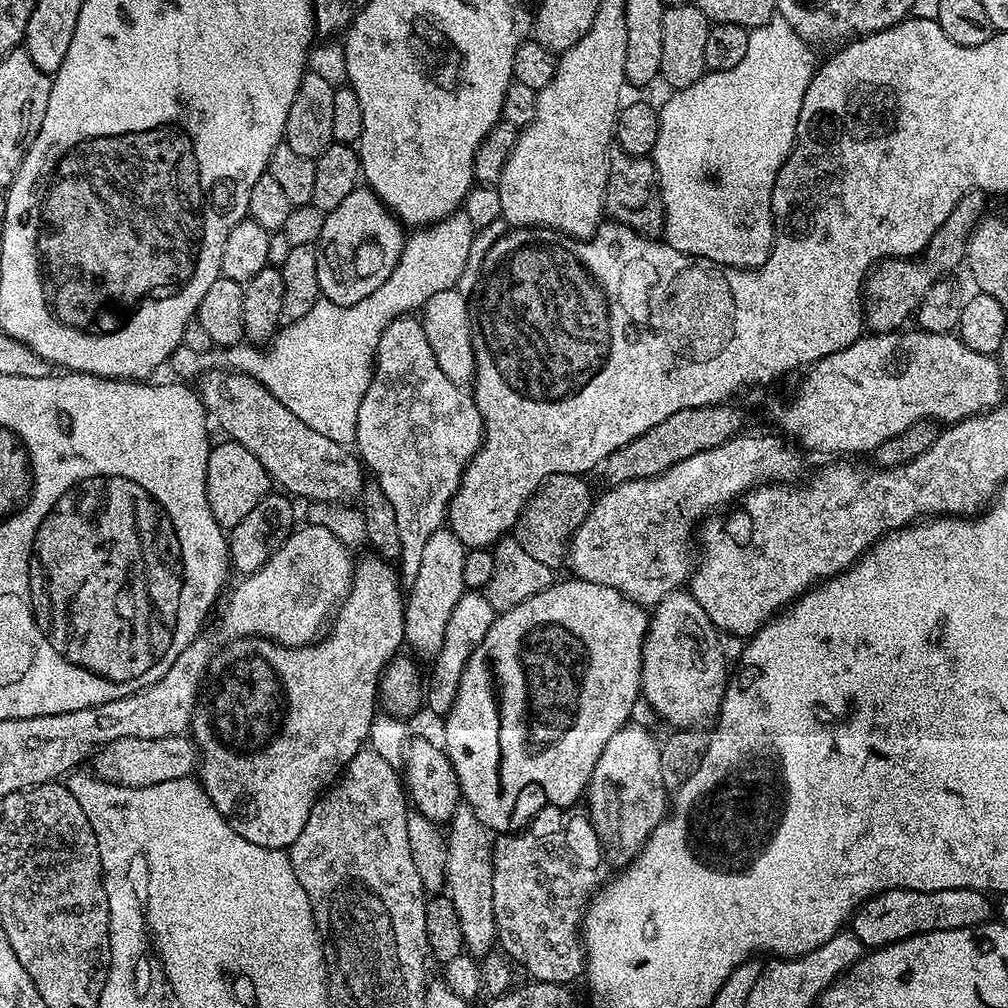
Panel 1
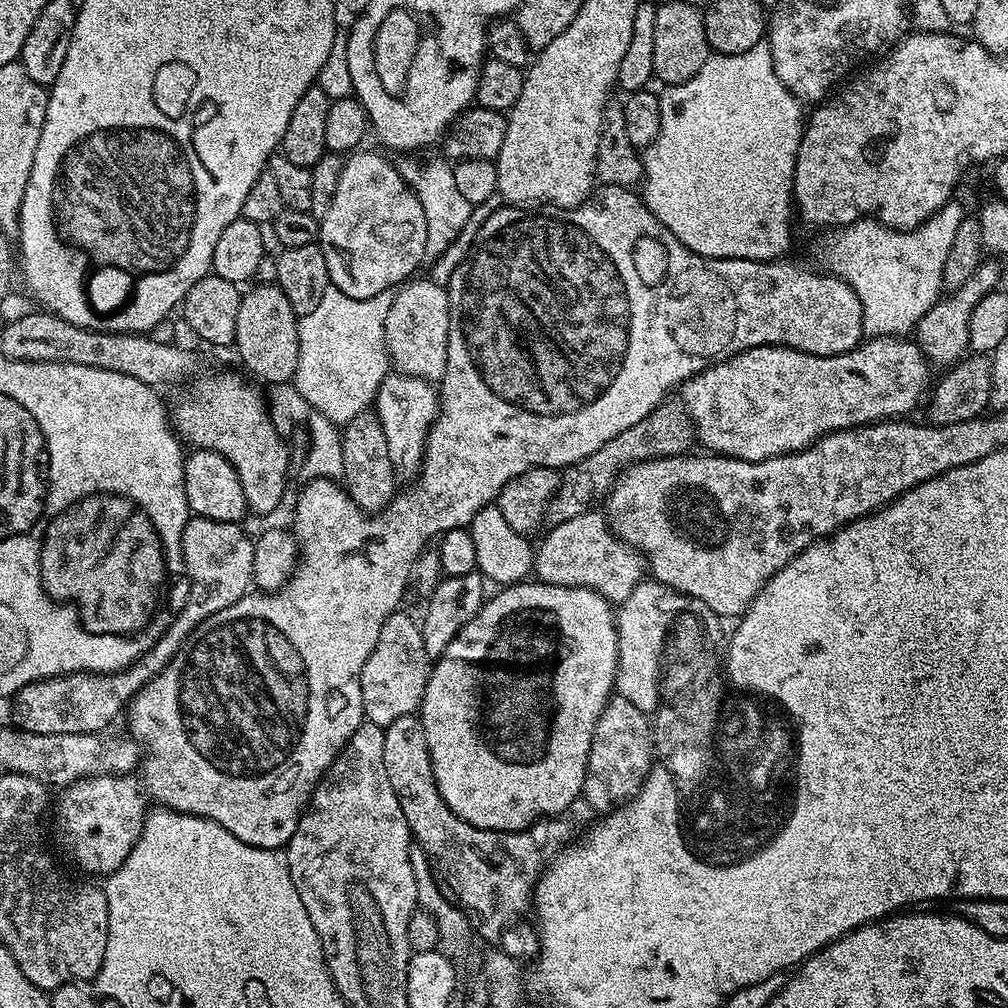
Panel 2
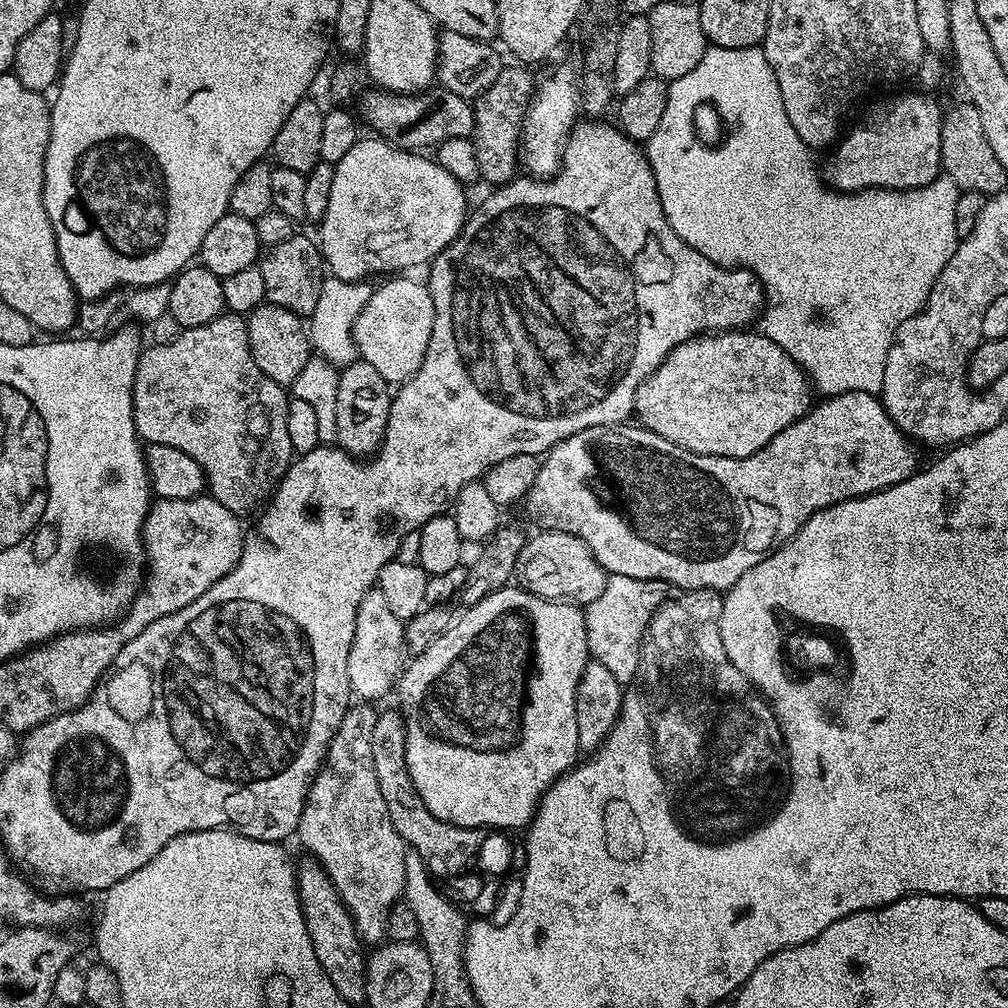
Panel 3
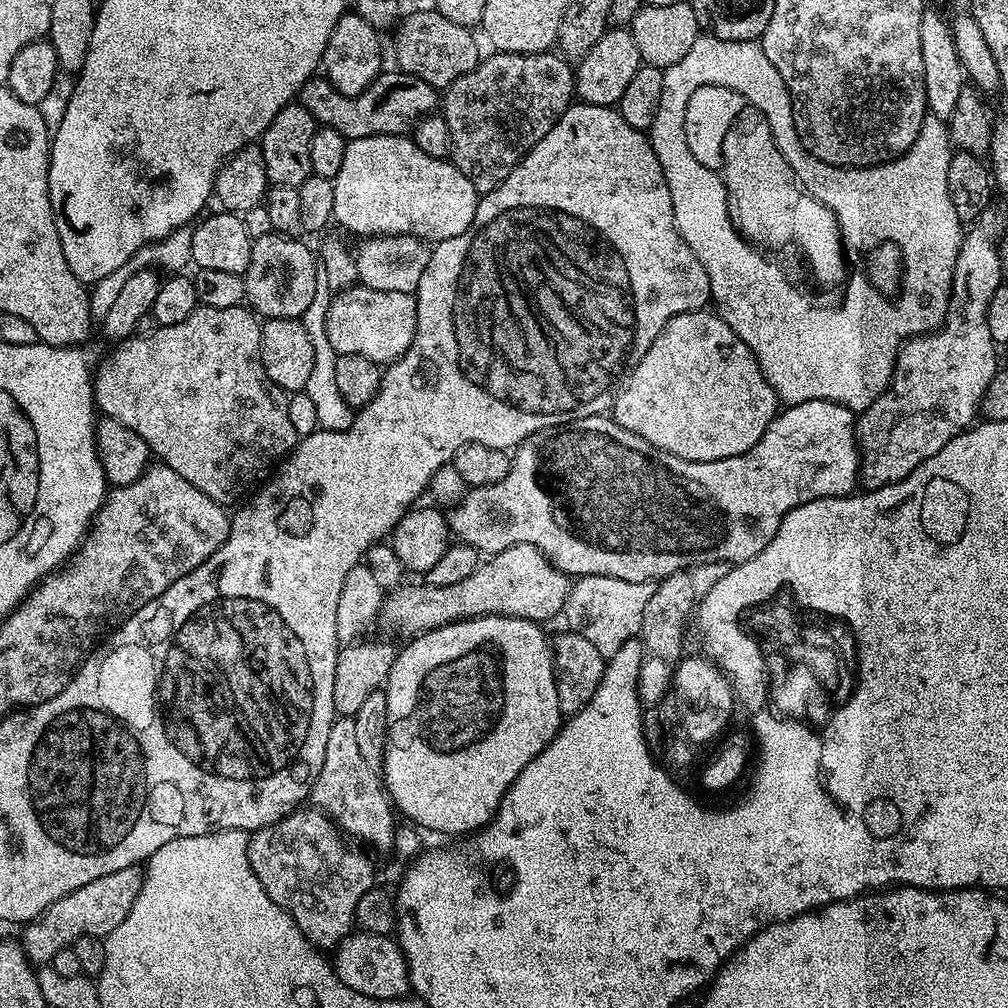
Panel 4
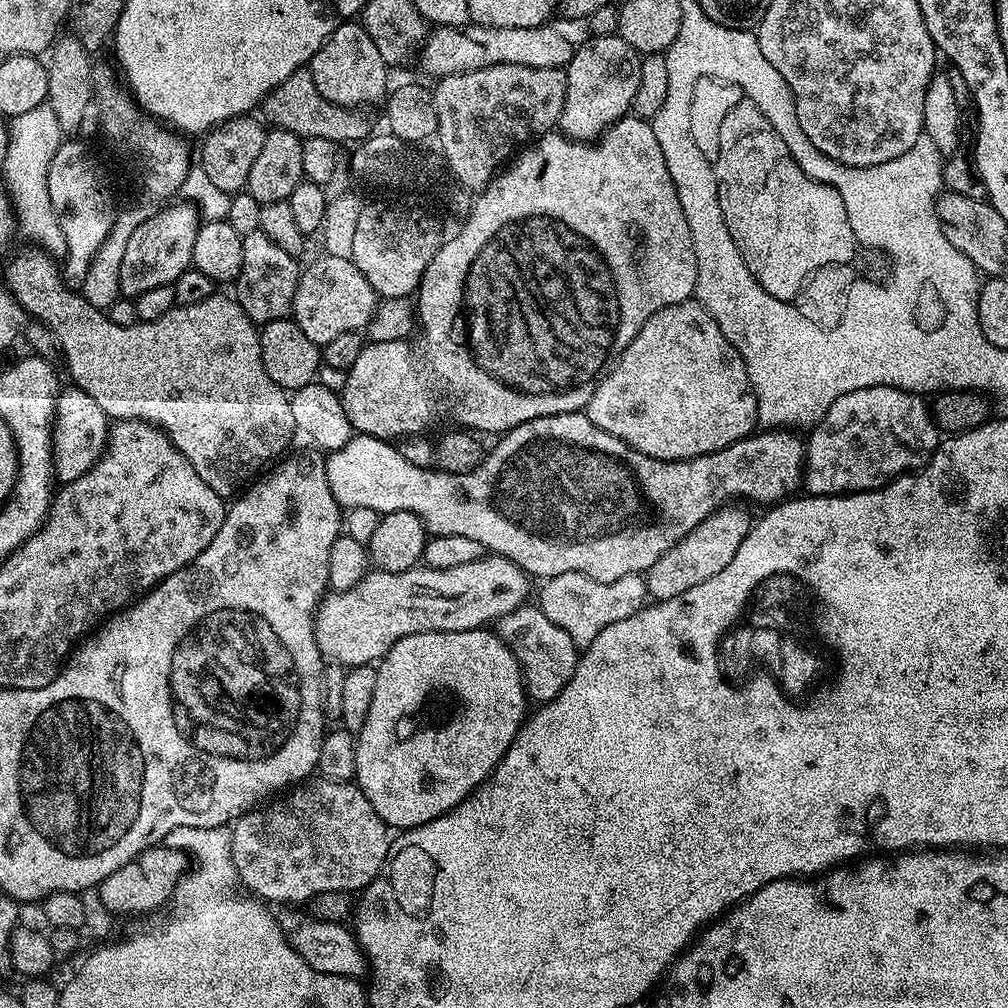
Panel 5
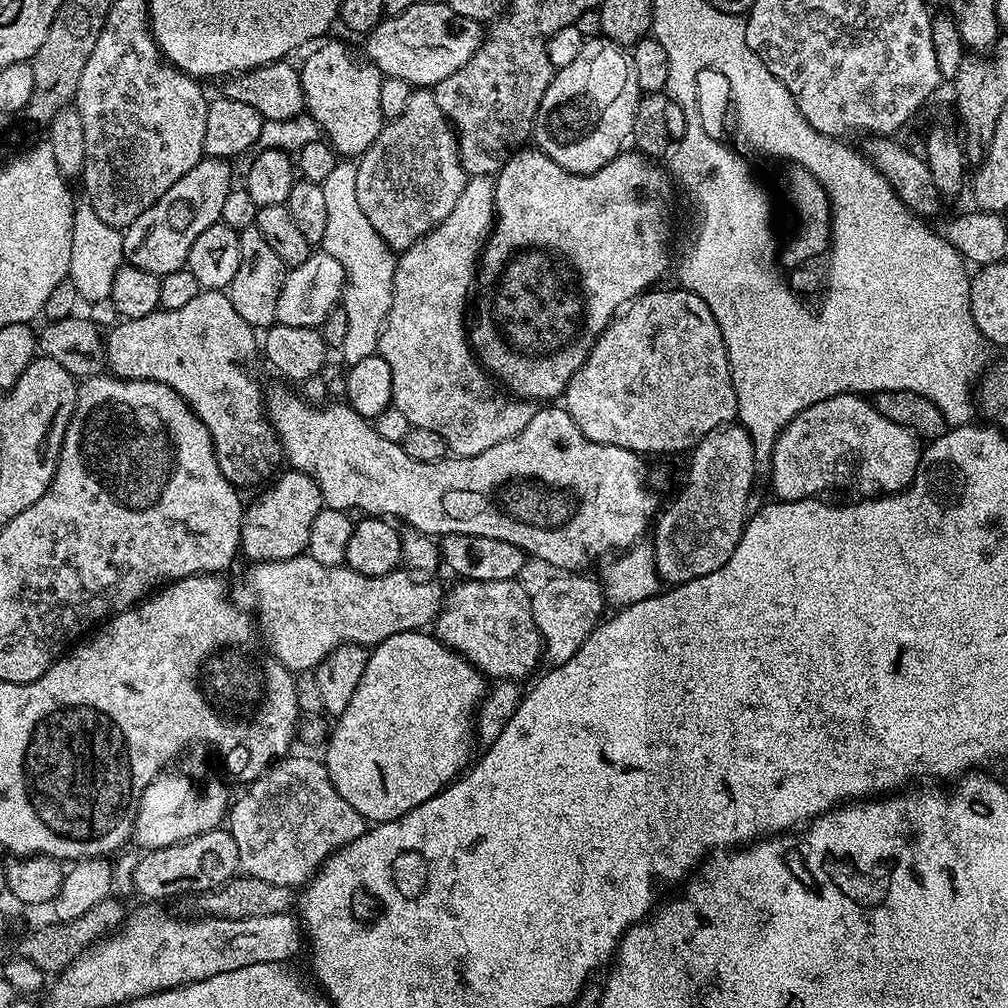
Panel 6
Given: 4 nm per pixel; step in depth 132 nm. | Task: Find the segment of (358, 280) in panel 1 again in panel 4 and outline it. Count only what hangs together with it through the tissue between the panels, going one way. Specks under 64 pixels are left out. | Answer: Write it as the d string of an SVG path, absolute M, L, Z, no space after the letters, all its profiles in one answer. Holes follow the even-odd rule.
M407 135L371 136L370 138L349 140L348 145L346 146L346 158L342 162L342 170L338 170L338 174L336 175L335 180L332 181L332 185L334 186L333 221L335 221L345 233L353 232L354 235L360 236L359 238L414 235L425 242L439 242L446 238L454 238L458 234L462 234L462 230L466 230L466 226L470 226L474 222L474 210L478 210L478 202L481 197L481 193L474 190L474 185L470 183L470 178L466 178L466 174L462 174L462 170L458 170L451 159L430 157L430 155L426 154L426 151L420 149L415 141Z

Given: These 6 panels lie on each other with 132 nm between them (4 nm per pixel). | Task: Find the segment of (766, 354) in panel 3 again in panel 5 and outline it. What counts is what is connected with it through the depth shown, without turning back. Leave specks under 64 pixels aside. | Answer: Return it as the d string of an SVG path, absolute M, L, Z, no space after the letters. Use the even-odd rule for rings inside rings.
M695 299L666 306L662 310L658 310L658 314L654 314L648 319L646 326L642 326L642 330L638 330L634 342L630 342L630 346L626 346L620 359L612 365L608 375L597 383L594 394L588 403L586 415L590 418L590 422L594 422L594 426L606 430L606 434L614 434L614 438L626 442L634 450L659 460L693 460L696 456L721 452L726 446L738 442L743 436L753 435L758 428L756 396L752 393L750 378L746 374L746 362L740 357L738 350L734 350L734 346L730 346L726 334L722 334L722 330L718 330L718 322L714 322L714 318L710 318L708 311Z

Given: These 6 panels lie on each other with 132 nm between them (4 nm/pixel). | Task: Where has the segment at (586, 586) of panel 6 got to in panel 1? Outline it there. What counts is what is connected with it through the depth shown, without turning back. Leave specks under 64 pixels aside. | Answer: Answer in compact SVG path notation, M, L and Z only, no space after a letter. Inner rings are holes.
M681 590L672 592L662 602L658 602L650 612L648 632L644 636L642 652L642 674L640 675L640 690L642 700L647 707L667 707L668 713L674 719L683 720L685 717L706 716L719 717L724 703L724 691L728 688L730 670L723 666L726 648L720 645L721 633L712 625L706 610L698 606L691 591Z

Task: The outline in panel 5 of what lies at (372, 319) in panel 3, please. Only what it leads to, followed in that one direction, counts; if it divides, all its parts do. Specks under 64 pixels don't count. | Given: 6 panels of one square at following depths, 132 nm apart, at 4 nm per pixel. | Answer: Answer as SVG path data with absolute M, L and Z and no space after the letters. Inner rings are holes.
M320 254L309 268L300 273L298 290L294 294L292 316L297 326L317 346L323 346L343 332L367 329L378 307L378 295L354 261L346 257Z

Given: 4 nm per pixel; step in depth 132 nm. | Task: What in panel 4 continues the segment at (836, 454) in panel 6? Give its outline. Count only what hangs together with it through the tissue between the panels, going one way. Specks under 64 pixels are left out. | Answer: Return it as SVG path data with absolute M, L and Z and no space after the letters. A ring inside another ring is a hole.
M989 210L980 215L980 219L971 225L972 228L963 233L960 241L960 249L958 250L958 258L954 262L954 270L952 271L952 286L948 294L948 313L944 316L944 322L939 328L925 332L921 335L911 337L900 345L900 354L896 357L896 369L892 372L892 381L885 388L884 392L878 399L873 402L864 412L859 413L856 421L856 434L858 437L858 447L860 449L860 475L865 489L871 490L881 488L887 484L897 484L902 478L909 476L914 469L922 462L926 462L926 458L934 458L934 454L938 454L938 450L942 450L942 446L946 446L946 442L950 442L961 432L967 428L973 427L974 421L977 419L980 411L980 403L986 394L986 390L990 386L990 382L994 378L998 367L996 361L996 352L998 346L990 338L990 325L986 323L986 310L990 306L990 298L994 298L994 290L998 290L1002 286L1000 279L1005 279L1005 272L1002 270L1002 262L1000 261L1000 244L995 240L995 236L1000 236L1004 232L1004 216L995 210Z

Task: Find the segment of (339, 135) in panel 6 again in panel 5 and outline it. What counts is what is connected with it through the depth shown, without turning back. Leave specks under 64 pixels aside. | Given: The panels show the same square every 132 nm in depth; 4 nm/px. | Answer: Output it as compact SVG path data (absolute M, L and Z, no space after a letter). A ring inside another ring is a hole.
M341 22L330 38L314 54L310 61L314 86L322 98L347 108L364 108L368 104L379 105L389 91L389 64L382 60L378 47L360 22Z

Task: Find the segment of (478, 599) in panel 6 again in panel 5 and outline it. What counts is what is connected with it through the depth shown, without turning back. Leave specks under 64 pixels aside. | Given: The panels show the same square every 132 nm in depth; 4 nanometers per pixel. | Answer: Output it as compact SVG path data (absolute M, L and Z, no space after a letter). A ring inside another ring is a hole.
M524 603L518 610L506 614L498 622L498 634L510 646L514 658L520 663L520 671L524 674L524 687L531 699L536 702L547 702L558 698L570 682L576 669L578 649L576 644L562 630L562 626L554 626L546 614L542 614L539 606Z

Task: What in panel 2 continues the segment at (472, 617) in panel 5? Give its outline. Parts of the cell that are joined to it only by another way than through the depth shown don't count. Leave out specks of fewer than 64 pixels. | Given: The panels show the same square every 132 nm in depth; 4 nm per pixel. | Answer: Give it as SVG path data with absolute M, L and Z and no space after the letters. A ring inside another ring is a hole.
M589 510L578 514L578 518L570 518L561 524L553 524L547 529L544 541L540 548L535 549L534 576L539 583L553 584L554 586L566 586L567 588L592 588L602 598L606 598L609 604L619 604L630 596L630 590L638 586L646 576L646 561L635 548L617 538L607 515L603 511Z

